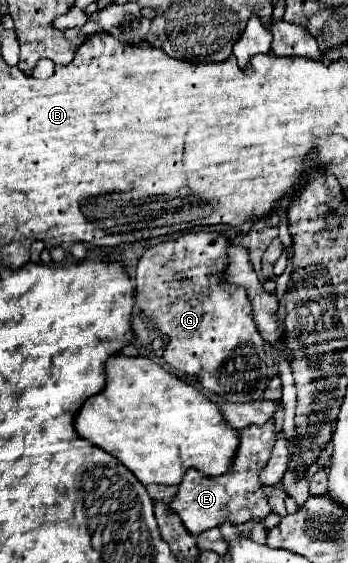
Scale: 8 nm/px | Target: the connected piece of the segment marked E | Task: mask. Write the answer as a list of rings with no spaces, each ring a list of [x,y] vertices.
[[[275,420],[257,426],[245,426],[239,432],[239,446],[231,460],[229,472],[221,476],[203,476],[199,470],[189,468],[179,484],[179,492],[169,504],[171,510],[179,514],[185,528],[191,534],[199,534],[207,528],[217,526],[221,520],[229,520],[233,524],[241,524],[247,520],[263,520],[267,514],[271,514],[271,508],[267,504],[267,496],[263,494],[263,486],[259,482],[259,470],[265,466],[267,458],[271,456],[271,446],[275,442]]]

